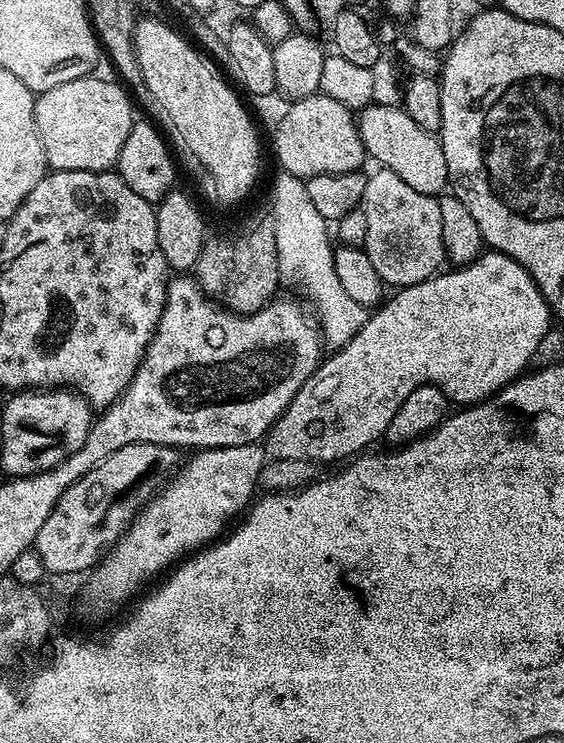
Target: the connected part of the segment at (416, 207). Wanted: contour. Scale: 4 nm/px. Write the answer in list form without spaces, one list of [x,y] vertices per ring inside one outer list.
[[[381,168],[375,171],[368,176],[361,204],[367,224],[362,247],[386,286],[401,288],[421,284],[431,279],[446,260],[439,201],[411,189],[393,171]]]

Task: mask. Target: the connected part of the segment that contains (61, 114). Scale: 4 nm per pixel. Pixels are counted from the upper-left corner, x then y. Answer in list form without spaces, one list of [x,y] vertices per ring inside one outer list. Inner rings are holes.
[[[96,75],[62,82],[62,86],[54,86],[35,97],[34,122],[49,169],[106,172],[117,167],[126,134],[130,134],[134,123],[132,100],[123,83]]]

